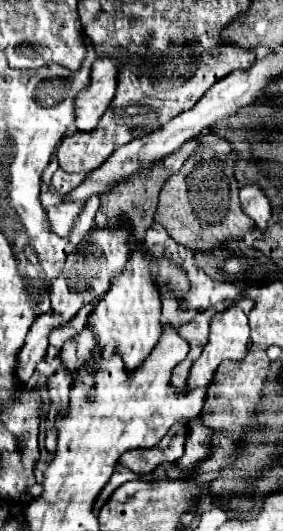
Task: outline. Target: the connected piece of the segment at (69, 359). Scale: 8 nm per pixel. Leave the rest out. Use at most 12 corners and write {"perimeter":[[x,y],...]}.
{"perimeter":[[84,328],[66,342],[60,360],[78,378],[82,366],[92,360],[94,338]]}

